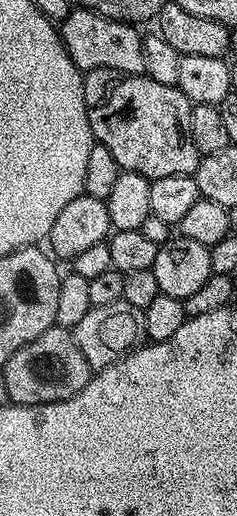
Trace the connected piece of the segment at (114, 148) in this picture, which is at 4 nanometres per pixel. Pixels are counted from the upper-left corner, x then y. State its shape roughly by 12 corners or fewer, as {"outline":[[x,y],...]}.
{"outline":[[84,73],[95,144],[146,178],[195,174],[174,85]]}

